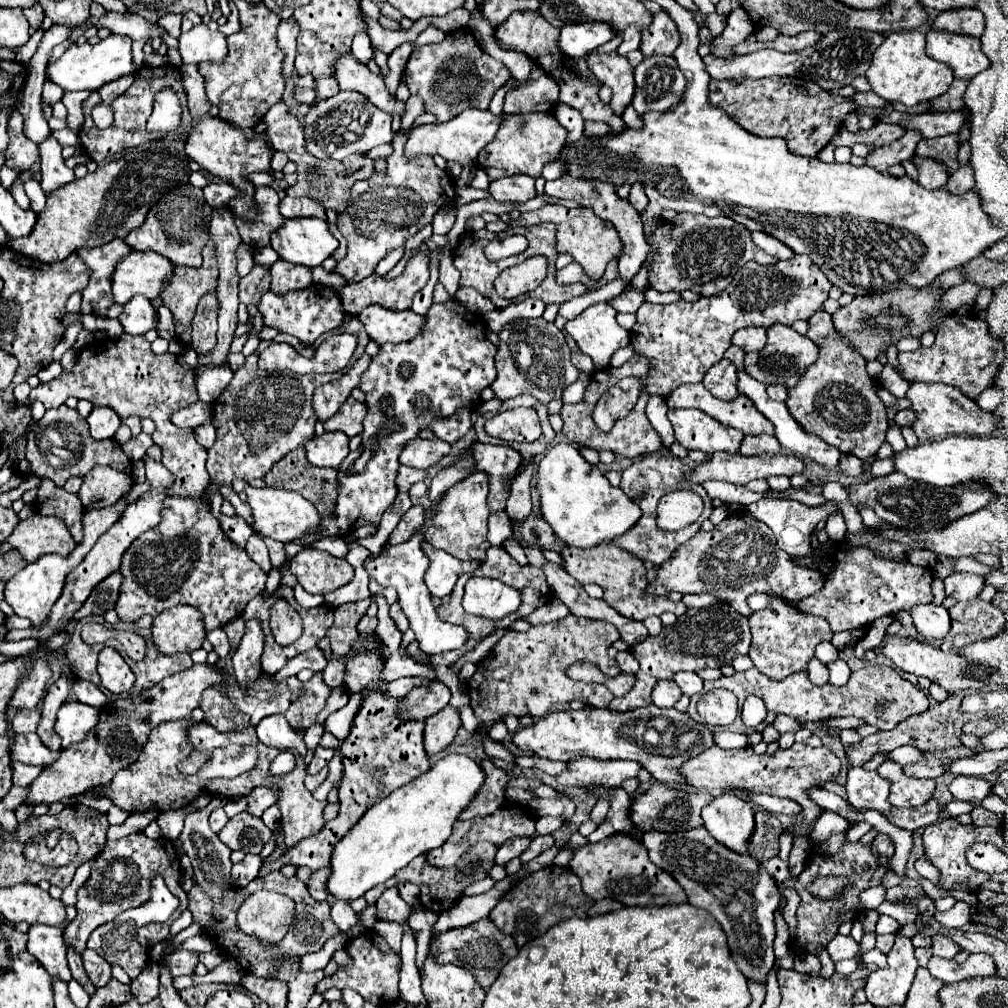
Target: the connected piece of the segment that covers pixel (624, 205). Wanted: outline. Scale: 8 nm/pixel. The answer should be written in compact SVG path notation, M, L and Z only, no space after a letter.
M562 175L560 179L554 179L554 181L546 181L546 195L576 201L578 205L592 209L600 219L612 221L612 225L616 227L618 237L624 245L624 251L618 257L618 277L628 287L632 283L632 279L638 275L638 271L640 271L640 267L642 267L642 263L648 255L648 243L644 239L644 227L642 227L640 215L632 209L632 205L628 201L620 199L616 195L614 185L610 185L610 183L602 183L602 181L594 181L594 179L574 179L574 177L568 177L568 175Z

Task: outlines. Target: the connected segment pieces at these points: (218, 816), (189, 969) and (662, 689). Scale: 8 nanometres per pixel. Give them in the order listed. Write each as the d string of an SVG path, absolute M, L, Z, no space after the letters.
M214 809L214 811L210 813L208 821L210 821L210 827L212 827L212 831L214 831L214 833L218 833L218 831L222 829L222 825L228 821L228 817L226 817L224 809Z
M176 951L176 953L172 953L172 957L168 957L168 971L172 973L172 977L192 975L196 965L198 965L198 953Z
M660 681L656 683L656 689L652 689L652 703L656 707L674 707L674 703L680 699L680 687L672 681Z

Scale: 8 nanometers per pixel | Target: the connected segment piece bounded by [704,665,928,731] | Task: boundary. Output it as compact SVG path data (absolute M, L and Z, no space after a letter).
M872 665L866 669L854 671L850 675L850 681L844 687L832 687L830 683L826 683L822 687L812 687L806 671L794 673L794 675L786 677L784 681L770 681L762 673L758 673L754 667L748 671L742 671L742 673L734 673L730 677L722 675L718 681L704 683L704 689L708 689L708 692L714 687L724 687L724 689L732 691L738 697L738 705L742 705L748 695L762 697L762 701L768 707L768 717L762 725L756 727L758 731L764 731L764 727L774 723L778 713L784 713L800 723L814 723L820 719L830 719L830 717L856 715L856 717L864 719L866 723L886 731L886 729L896 727L900 721L904 721L906 713L922 713L928 709L928 695L924 691L916 689L916 685L912 685L910 681L900 679L900 675L888 665Z

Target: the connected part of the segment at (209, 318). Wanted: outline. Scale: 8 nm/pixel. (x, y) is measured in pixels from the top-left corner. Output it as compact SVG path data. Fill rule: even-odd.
M216 291L200 297L196 315L192 319L192 347L198 353L208 353L216 345L216 317L218 317Z

